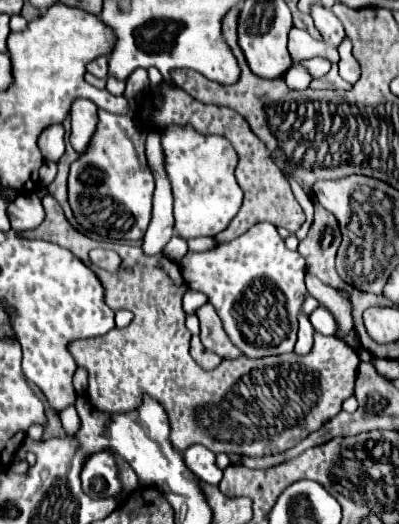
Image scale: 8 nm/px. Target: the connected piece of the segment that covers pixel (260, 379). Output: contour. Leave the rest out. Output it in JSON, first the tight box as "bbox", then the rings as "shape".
{"bbox":[23,197,359,455],"shape":[[[43,197],[45,207],[45,221],[33,229],[25,231],[23,237],[35,237],[35,239],[47,239],[51,243],[57,243],[69,251],[73,251],[79,259],[91,261],[89,251],[95,247],[111,247],[121,257],[121,267],[117,273],[109,273],[105,269],[97,269],[95,275],[101,279],[103,287],[107,289],[105,301],[111,309],[129,309],[133,311],[133,321],[123,329],[111,329],[109,333],[95,337],[95,339],[79,339],[71,341],[67,347],[73,355],[75,363],[89,373],[89,387],[87,397],[93,407],[103,409],[105,413],[121,413],[135,409],[141,403],[141,395],[149,393],[157,401],[163,403],[163,407],[169,413],[171,421],[171,443],[175,449],[185,451],[189,445],[201,443],[209,447],[213,453],[243,453],[243,455],[273,455],[281,453],[301,439],[305,439],[309,433],[317,431],[317,425],[321,427],[327,419],[335,417],[341,411],[341,403],[345,397],[353,395],[355,375],[359,357],[355,351],[349,349],[345,341],[323,337],[319,333],[313,335],[313,347],[307,355],[297,355],[295,351],[275,355],[275,357],[263,357],[263,359],[247,359],[239,357],[235,361],[225,361],[217,369],[205,371],[201,369],[193,357],[189,355],[189,329],[185,327],[185,311],[181,307],[181,297],[187,291],[187,283],[181,277],[181,271],[175,261],[167,259],[165,255],[153,255],[147,257],[139,247],[131,245],[115,245],[115,243],[99,243],[83,233],[79,233],[63,215],[61,205],[51,197]]]}

